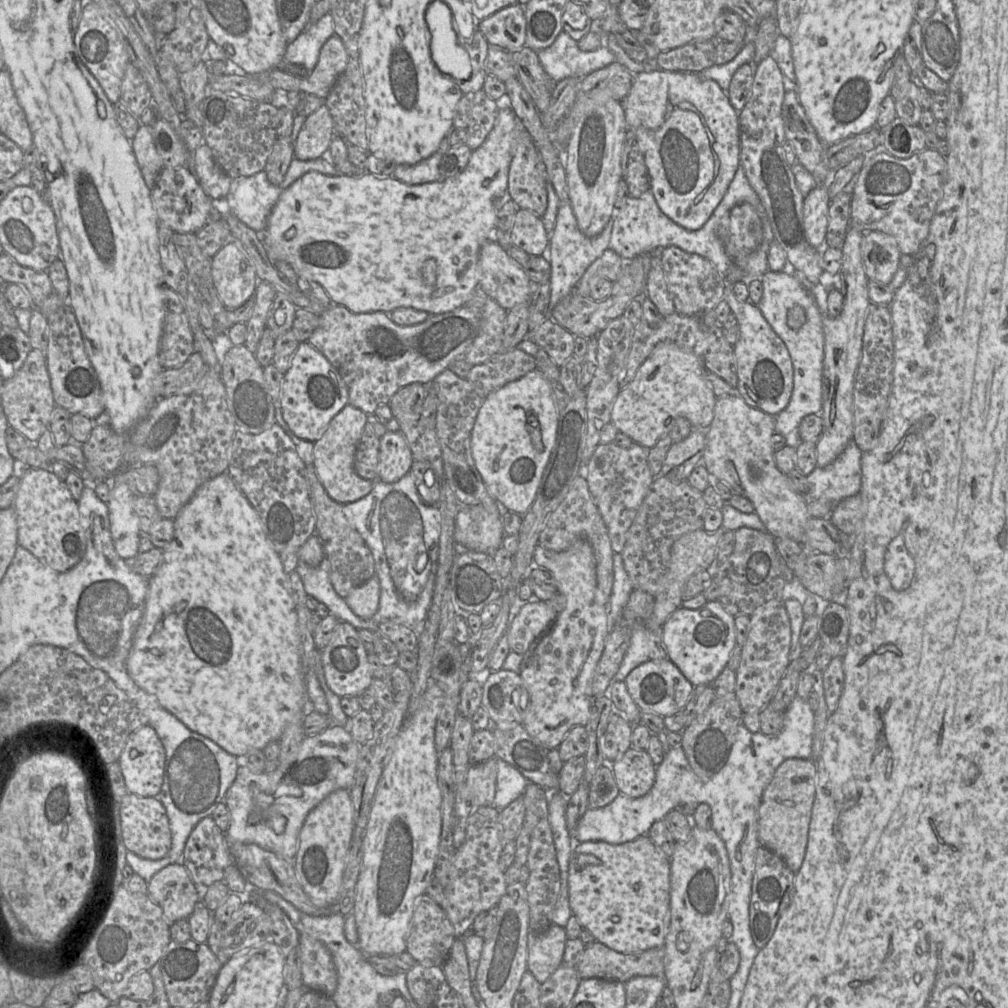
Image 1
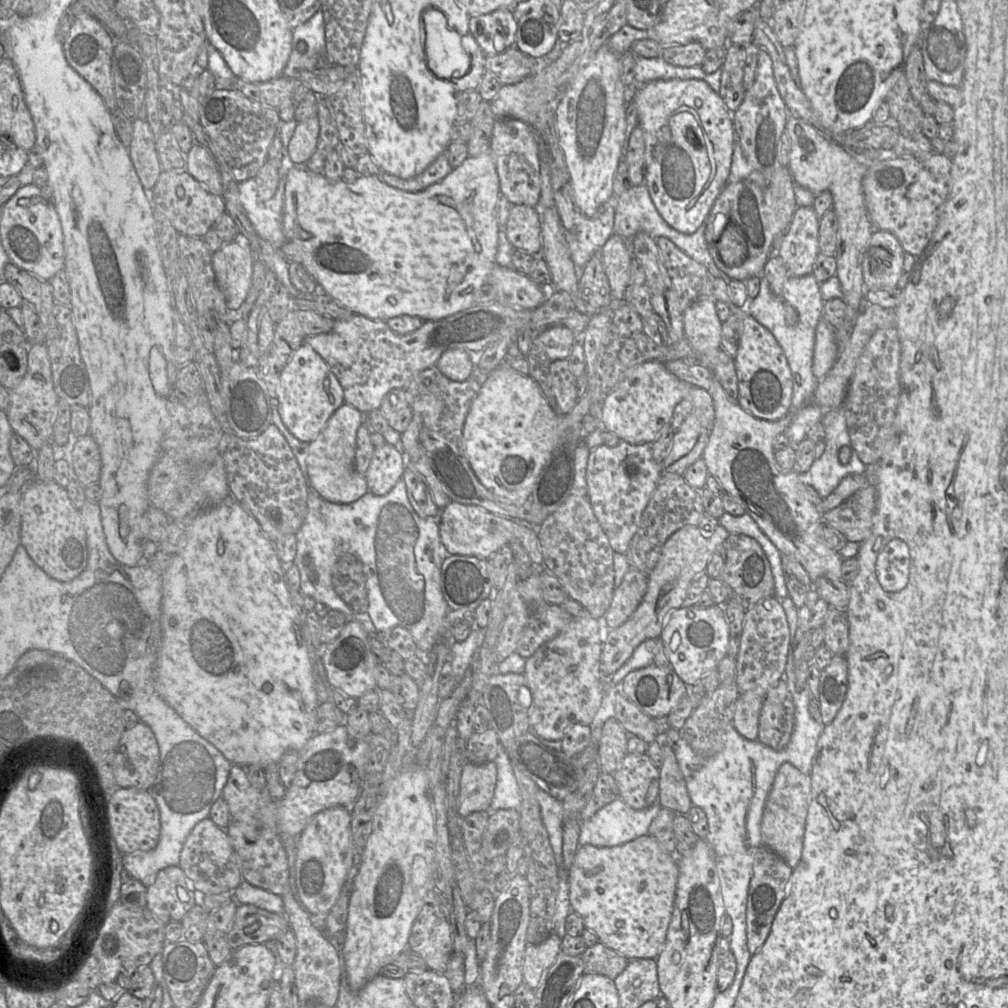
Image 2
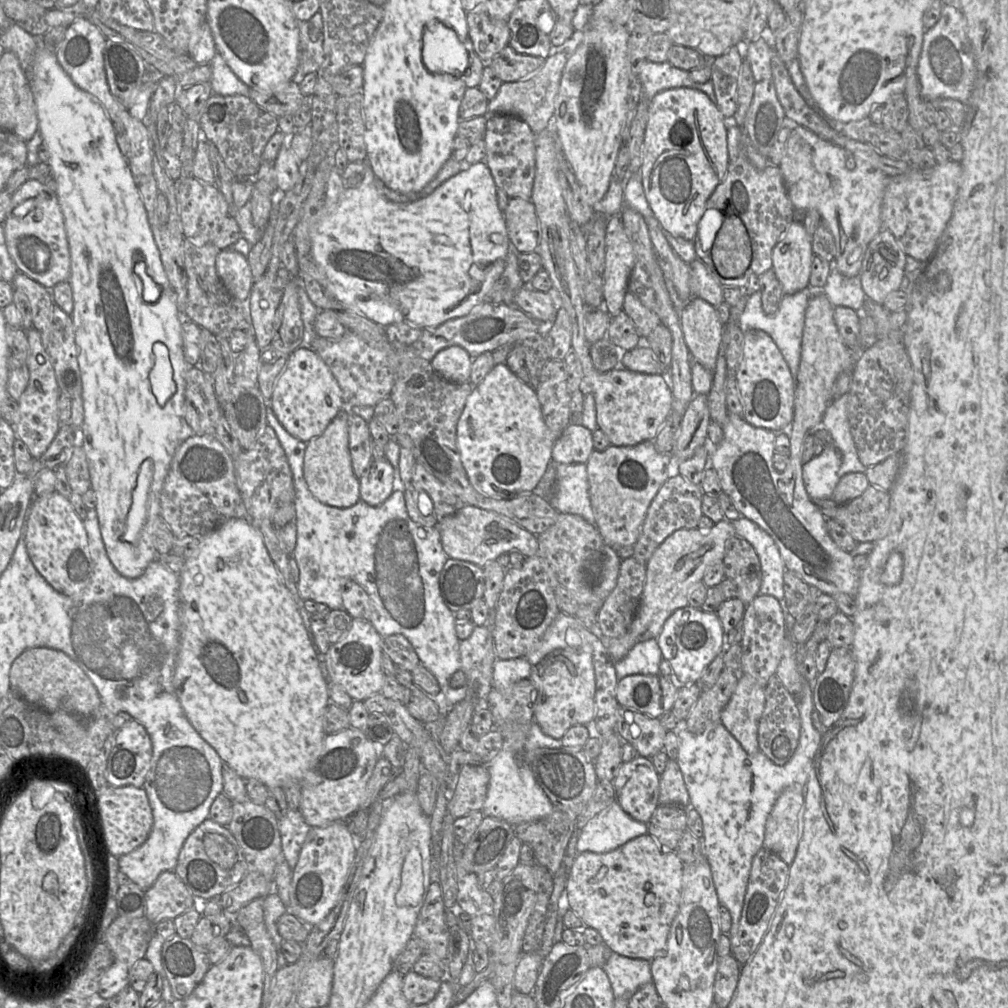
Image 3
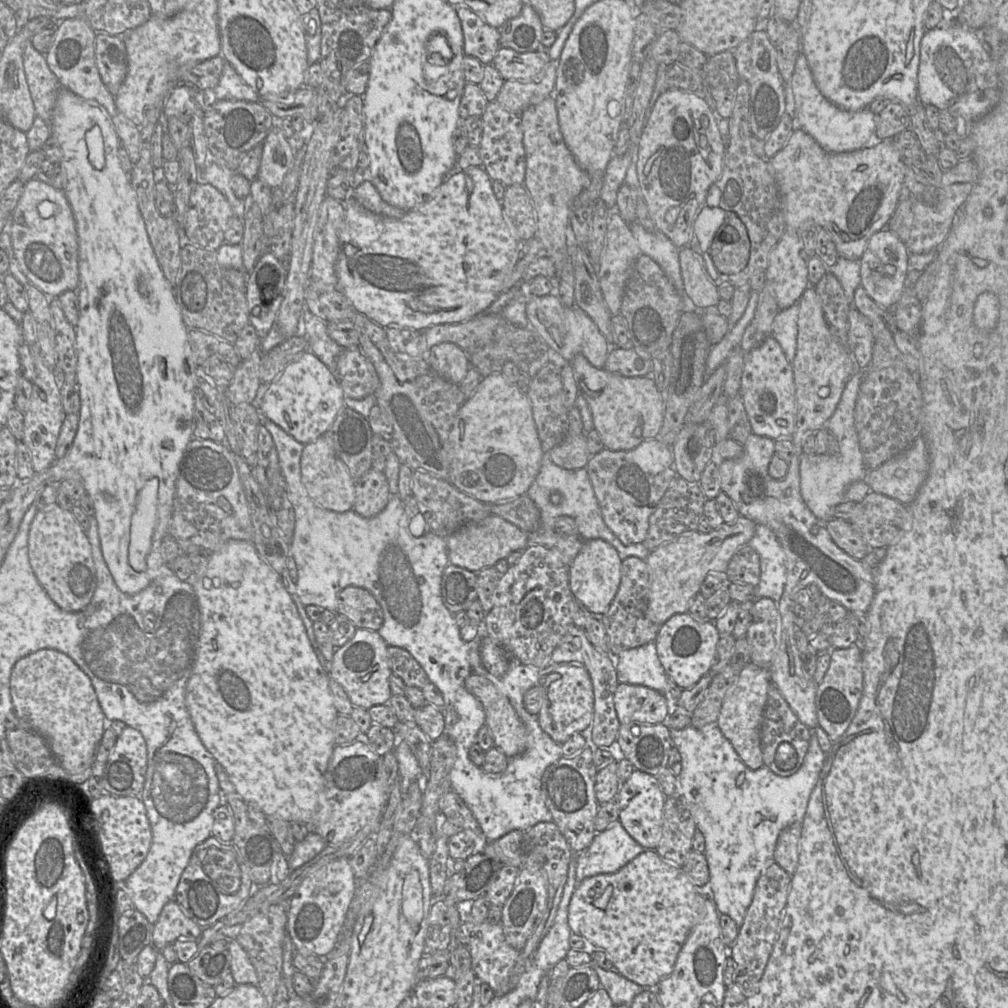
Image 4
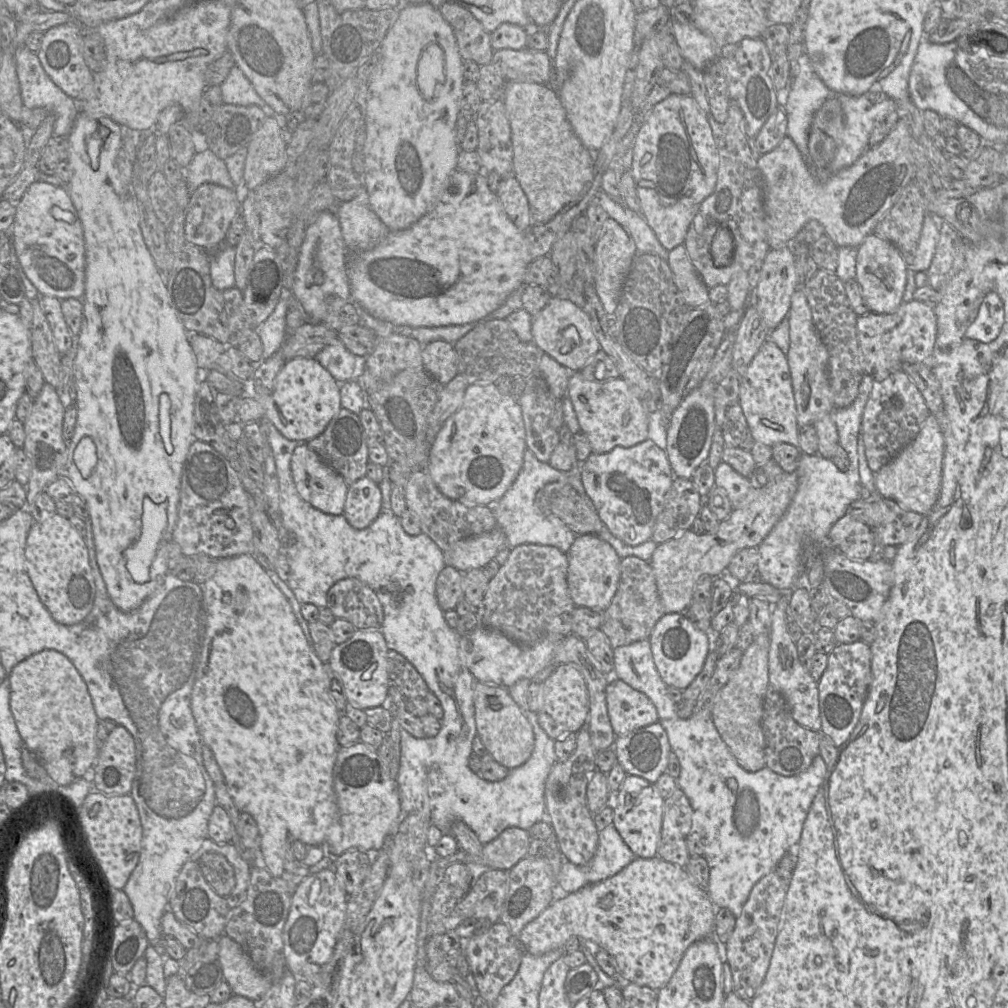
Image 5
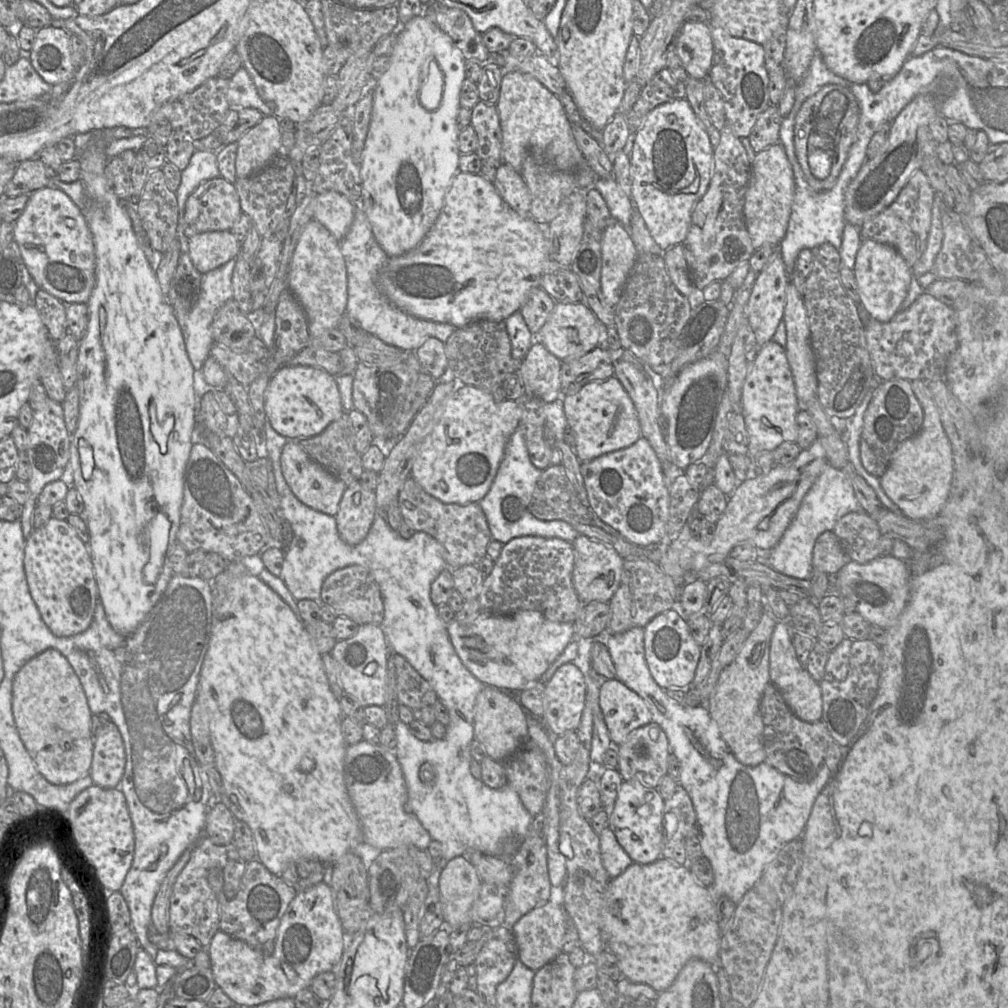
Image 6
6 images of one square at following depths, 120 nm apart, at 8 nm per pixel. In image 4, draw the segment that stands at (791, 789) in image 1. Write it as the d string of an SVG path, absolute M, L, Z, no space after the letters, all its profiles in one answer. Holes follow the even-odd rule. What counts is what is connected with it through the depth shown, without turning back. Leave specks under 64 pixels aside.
M801 824L784 828L777 838L774 861L790 876L795 872L800 849Z

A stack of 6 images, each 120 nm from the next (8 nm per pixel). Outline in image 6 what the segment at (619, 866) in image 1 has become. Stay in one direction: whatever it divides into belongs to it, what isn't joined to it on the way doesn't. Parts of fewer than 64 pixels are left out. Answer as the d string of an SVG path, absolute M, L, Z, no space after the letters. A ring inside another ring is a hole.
M660 857L650 864L633 862L622 874L611 879L601 912L601 935L605 948L607 947L607 949L616 956L622 977L634 983L647 984L657 993L668 989L673 984L684 965L691 959L698 958L709 963L713 967L719 967L721 933L716 920L715 897L710 889L702 886L695 880L688 865L678 865L664 857ZM548 902L523 915L512 927L517 958L529 969L537 971L555 959L562 951L566 933L565 910L563 905Z

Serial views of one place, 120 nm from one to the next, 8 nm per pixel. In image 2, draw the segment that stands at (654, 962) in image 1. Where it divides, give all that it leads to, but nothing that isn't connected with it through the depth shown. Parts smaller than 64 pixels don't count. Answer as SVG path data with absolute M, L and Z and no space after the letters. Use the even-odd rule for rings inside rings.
M601 942L586 947L582 954L585 973L596 973L614 980L621 974L629 960Z

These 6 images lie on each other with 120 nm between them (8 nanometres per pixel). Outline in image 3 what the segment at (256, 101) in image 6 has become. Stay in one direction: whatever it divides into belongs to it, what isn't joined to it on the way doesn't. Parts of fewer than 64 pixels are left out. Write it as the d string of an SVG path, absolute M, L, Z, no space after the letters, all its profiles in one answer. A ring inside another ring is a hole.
M216 53L213 57L210 67L210 84L213 94L221 96L248 96L250 88L232 72L219 53Z

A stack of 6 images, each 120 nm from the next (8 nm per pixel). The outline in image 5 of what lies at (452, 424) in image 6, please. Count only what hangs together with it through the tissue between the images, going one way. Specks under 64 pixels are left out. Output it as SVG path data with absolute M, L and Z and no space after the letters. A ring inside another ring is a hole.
M472 383L460 408L437 433L425 470L448 498L465 505L498 501L512 486L523 466L527 448L520 404L501 394L495 383Z

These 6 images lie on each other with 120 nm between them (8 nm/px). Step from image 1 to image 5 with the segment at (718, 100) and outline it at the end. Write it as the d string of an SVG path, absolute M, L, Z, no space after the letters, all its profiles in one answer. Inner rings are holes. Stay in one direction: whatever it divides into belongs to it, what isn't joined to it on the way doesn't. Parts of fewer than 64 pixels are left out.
M671 94L657 103L637 134L631 172L641 215L668 252L684 244L701 203L715 189L717 142L706 114L691 95Z

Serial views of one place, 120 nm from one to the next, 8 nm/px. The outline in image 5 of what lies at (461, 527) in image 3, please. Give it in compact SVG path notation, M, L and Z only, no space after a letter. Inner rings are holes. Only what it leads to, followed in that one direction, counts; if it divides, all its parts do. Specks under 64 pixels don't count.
M496 526L489 532L455 543L450 550L443 552L445 563L460 572L476 568L482 569L495 558L503 546L507 546L506 535L501 528Z

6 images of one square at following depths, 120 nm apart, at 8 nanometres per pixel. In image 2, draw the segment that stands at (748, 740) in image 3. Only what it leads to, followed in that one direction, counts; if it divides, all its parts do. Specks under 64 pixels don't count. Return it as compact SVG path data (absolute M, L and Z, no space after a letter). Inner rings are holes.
M741 694L737 700L733 726L747 740L758 740L759 718L764 697L756 694Z

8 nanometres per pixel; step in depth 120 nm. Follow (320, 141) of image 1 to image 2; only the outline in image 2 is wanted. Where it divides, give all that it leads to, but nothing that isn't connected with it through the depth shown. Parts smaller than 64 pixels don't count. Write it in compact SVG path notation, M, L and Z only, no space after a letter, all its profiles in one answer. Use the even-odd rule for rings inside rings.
M316 114L298 123L288 145L287 160L295 166L305 166L317 148L319 131Z

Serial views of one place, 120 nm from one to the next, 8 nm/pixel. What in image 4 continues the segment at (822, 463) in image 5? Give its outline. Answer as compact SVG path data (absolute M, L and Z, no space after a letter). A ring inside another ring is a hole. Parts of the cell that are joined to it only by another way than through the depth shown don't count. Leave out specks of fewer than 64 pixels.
M865 370L856 373L844 387L840 401L826 423L838 440L840 455L833 457L828 454L802 454L800 457L800 491L801 496L811 512L822 521L832 519L835 506L844 502L847 487L856 481L865 481L866 469L860 450L858 433L855 428L854 411L860 385L864 379ZM756 524L755 534L748 542L760 558L760 581L755 598L770 598L779 602L786 582L785 553L775 534L765 525Z

